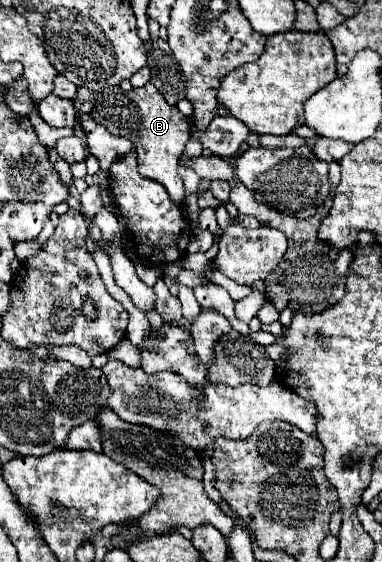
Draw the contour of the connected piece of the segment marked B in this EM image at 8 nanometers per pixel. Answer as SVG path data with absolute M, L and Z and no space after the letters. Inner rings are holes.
M151 82L145 84L143 88L131 88L127 92L123 92L119 86L105 88L101 92L81 86L77 88L77 96L71 102L77 110L89 114L93 120L105 126L111 134L115 132L117 136L123 136L133 142L137 152L137 162L139 162L139 174L143 178L151 178L163 184L175 202L181 202L185 198L183 180L177 174L177 164L191 136L189 118L185 118L177 110L177 106L169 106L163 94Z

